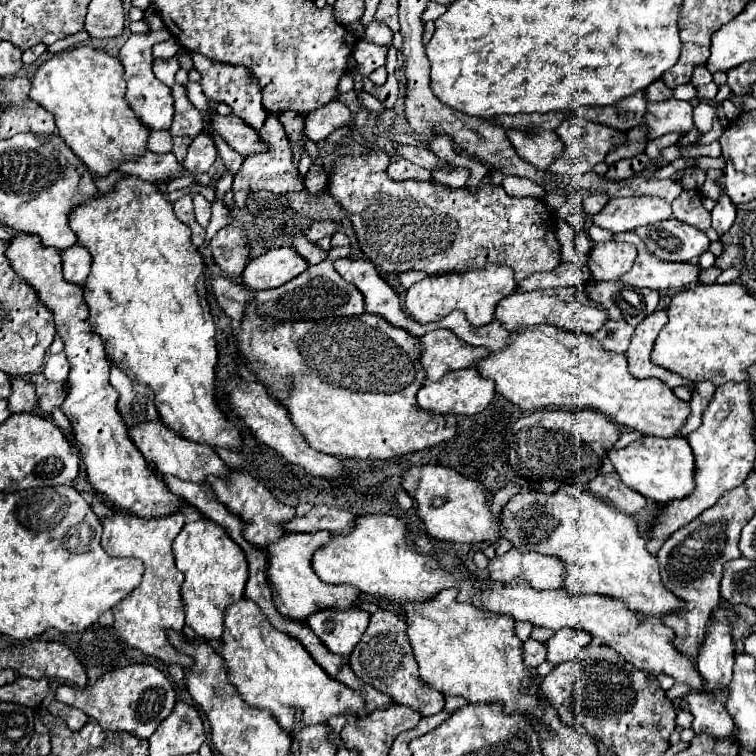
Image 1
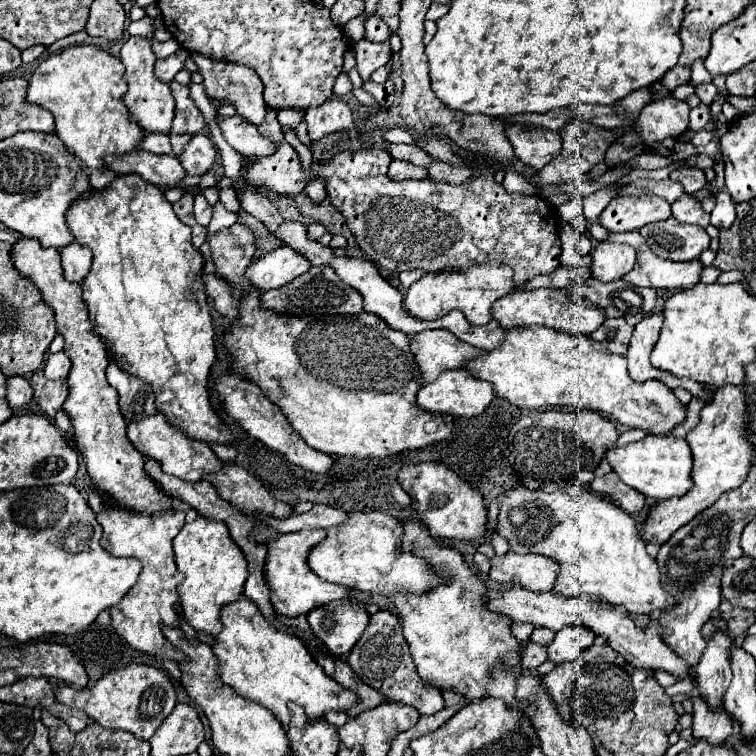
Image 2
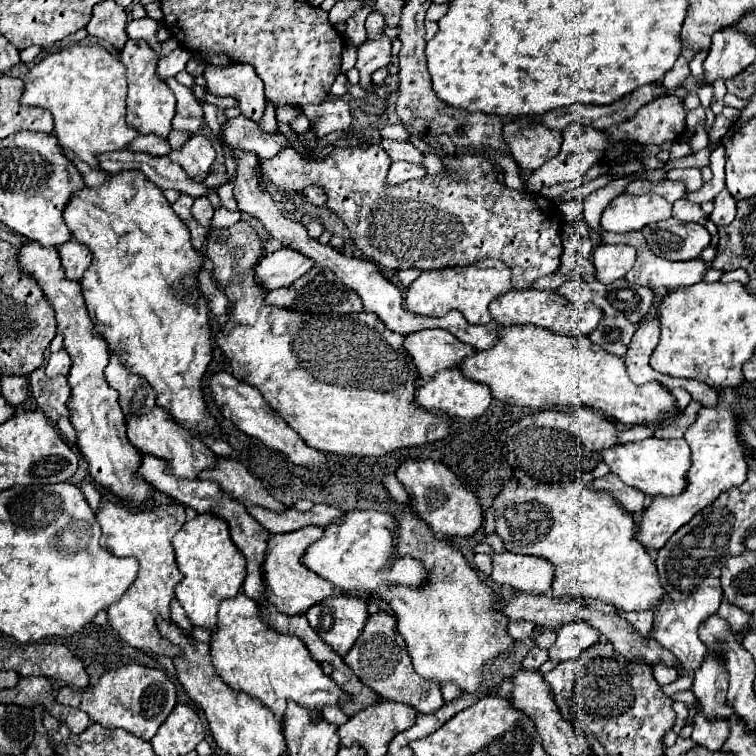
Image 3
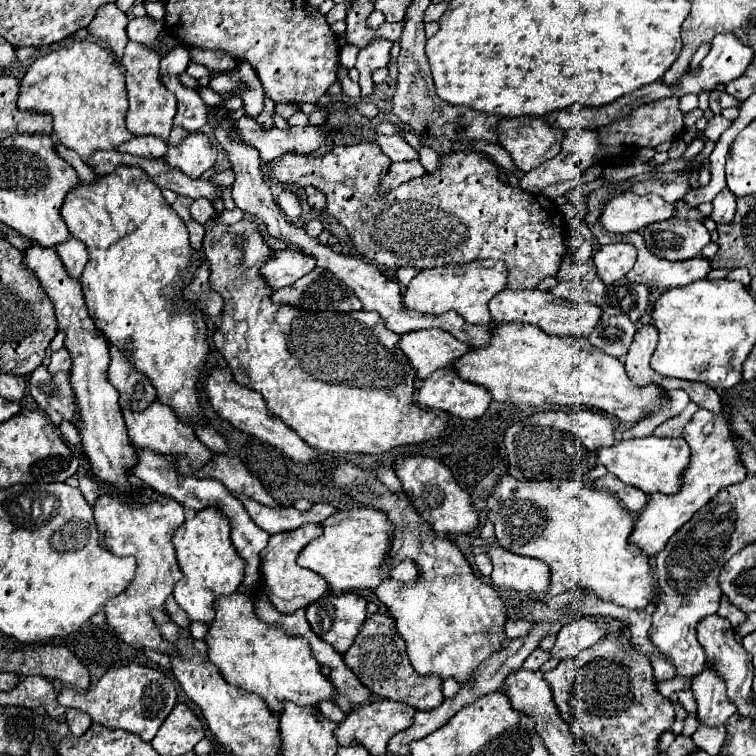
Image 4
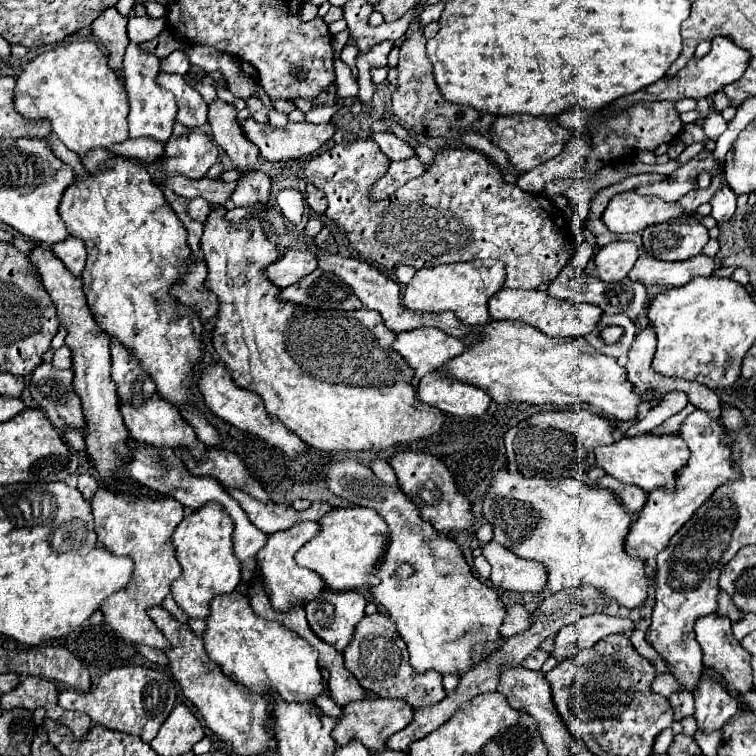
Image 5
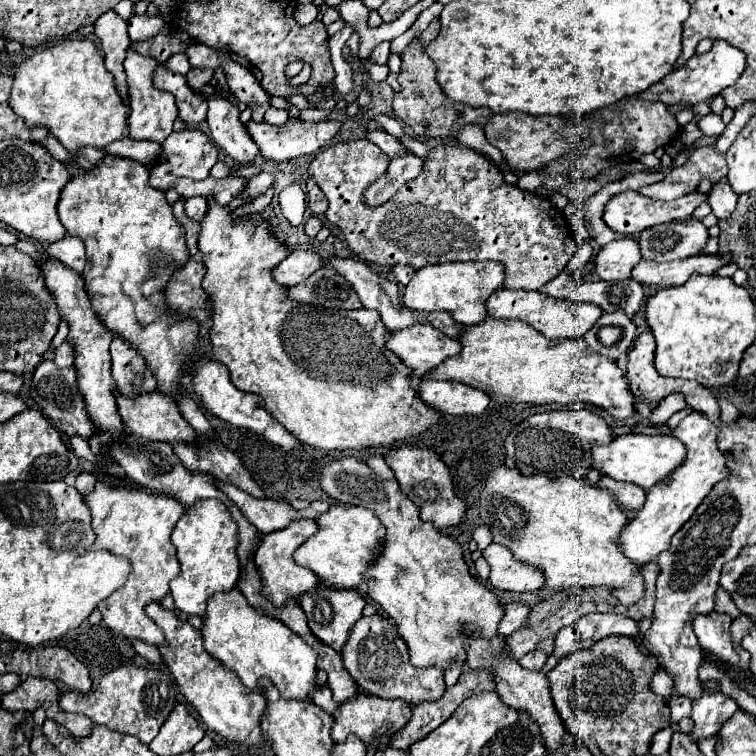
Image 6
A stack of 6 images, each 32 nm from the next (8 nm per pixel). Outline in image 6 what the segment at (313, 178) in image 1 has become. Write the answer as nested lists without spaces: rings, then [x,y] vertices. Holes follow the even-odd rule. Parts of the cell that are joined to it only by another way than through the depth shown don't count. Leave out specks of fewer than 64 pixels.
[[[308,180],[306,196],[308,196],[308,208],[310,208],[316,216],[322,216],[322,214],[326,212],[326,208],[328,208],[328,202],[326,202],[324,192],[314,184],[314,180]]]

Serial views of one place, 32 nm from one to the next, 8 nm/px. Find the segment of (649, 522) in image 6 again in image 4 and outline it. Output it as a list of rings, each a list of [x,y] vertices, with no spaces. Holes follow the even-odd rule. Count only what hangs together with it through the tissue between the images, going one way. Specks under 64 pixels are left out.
[[[724,404],[720,414],[714,414],[706,408],[700,408],[688,426],[684,428],[682,438],[688,442],[692,456],[690,456],[690,468],[686,470],[686,476],[682,476],[682,492],[674,496],[650,496],[650,502],[642,510],[636,528],[632,532],[634,544],[642,548],[648,556],[658,554],[668,538],[678,532],[702,506],[706,506],[722,488],[728,488],[732,484],[740,484],[746,478],[746,468],[740,458],[740,450],[734,442],[734,432],[730,428],[730,412]]]

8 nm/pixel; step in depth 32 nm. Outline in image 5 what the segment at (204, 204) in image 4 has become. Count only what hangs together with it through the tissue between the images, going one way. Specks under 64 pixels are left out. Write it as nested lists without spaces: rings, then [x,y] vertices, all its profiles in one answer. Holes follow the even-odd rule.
[[[194,198],[194,200],[190,200],[190,204],[188,204],[188,212],[190,212],[190,216],[196,220],[196,222],[202,222],[204,224],[204,220],[210,216],[210,212],[212,212],[212,206],[204,200],[204,198]]]

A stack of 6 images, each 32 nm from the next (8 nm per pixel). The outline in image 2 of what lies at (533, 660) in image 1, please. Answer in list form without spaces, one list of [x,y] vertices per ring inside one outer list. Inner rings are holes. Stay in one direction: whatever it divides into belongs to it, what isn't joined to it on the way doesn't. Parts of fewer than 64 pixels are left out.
[[[528,640],[524,644],[524,650],[522,650],[522,666],[526,670],[538,668],[542,662],[546,662],[546,658],[548,656],[546,656],[546,648],[544,646],[540,646],[540,644],[532,642],[532,640]]]

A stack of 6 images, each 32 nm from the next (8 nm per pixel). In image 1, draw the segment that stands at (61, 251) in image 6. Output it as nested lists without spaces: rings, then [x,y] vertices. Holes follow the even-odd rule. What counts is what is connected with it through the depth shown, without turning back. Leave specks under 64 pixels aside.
[[[74,246],[62,252],[62,264],[64,264],[64,278],[72,284],[84,286],[88,274],[90,274],[90,252],[84,246]]]

